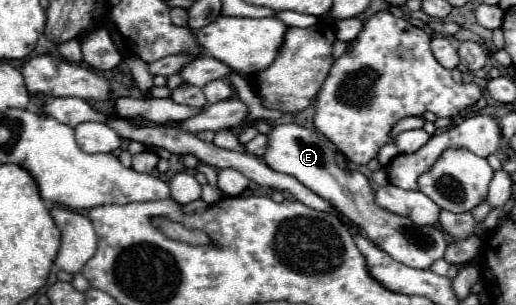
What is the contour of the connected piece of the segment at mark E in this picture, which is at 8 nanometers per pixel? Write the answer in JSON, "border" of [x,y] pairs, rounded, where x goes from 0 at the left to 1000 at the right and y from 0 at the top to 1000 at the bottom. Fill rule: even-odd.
{"border":[[[560,403],[560,410],[533,410],[525,423],[525,436],[517,443],[517,456],[521,456],[521,469],[517,469],[517,495],[510,508],[510,528],[529,561],[568,574],[572,587],[591,600],[591,613],[599,613],[603,626],[610,626],[626,652],[638,652],[657,685],[657,698],[665,711],[692,731],[696,751],[734,816],[754,830],[766,856],[804,875],[804,882],[831,882],[839,856],[859,843],[859,830],[866,816],[866,797],[859,784],[859,757],[847,744],[820,744],[816,751],[816,744],[793,731],[793,718],[785,718],[785,711],[754,705],[750,692],[738,692],[727,672],[715,587],[696,561],[680,561],[680,574],[676,574],[665,554],[657,554],[657,541],[649,528],[645,475],[626,443],[618,443],[614,430],[599,430],[587,410]]]}

